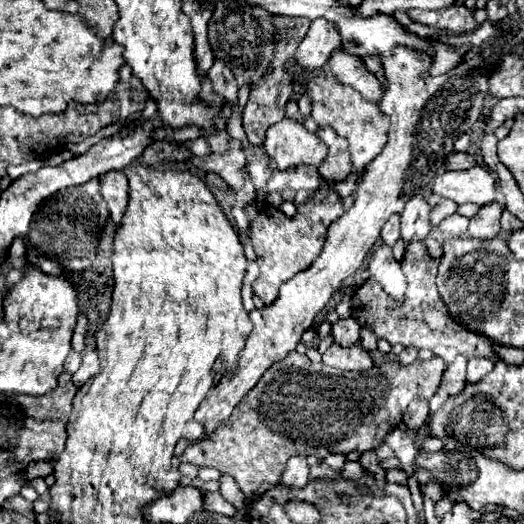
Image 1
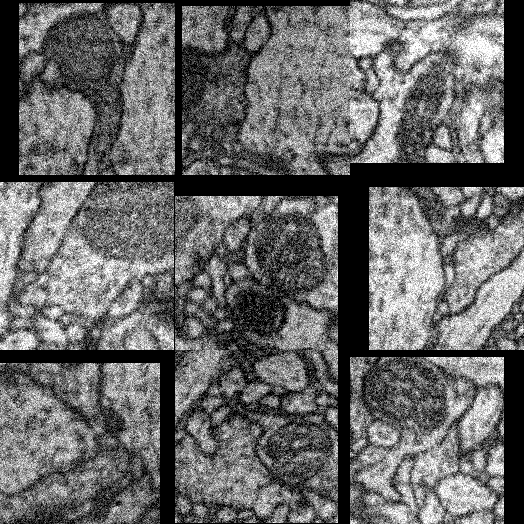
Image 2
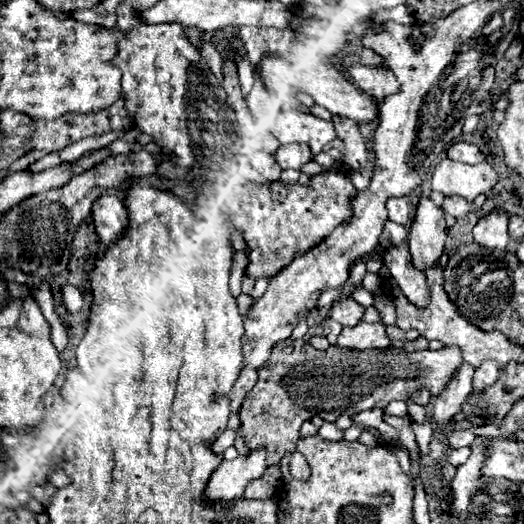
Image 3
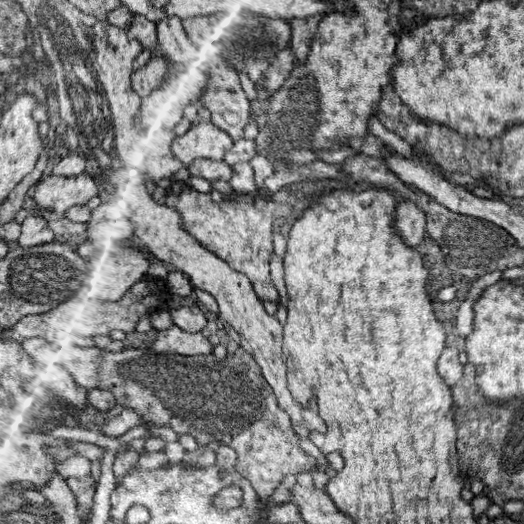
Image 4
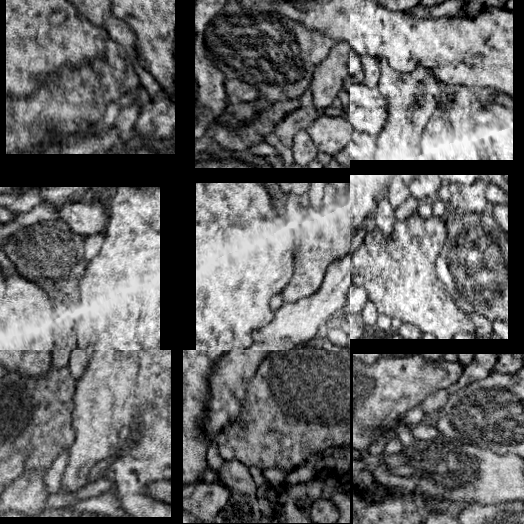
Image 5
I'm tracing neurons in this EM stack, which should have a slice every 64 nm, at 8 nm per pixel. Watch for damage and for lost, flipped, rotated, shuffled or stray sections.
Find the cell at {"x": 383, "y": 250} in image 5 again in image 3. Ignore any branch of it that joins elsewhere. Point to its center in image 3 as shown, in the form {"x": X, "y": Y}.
{"x": 441, "y": 322}

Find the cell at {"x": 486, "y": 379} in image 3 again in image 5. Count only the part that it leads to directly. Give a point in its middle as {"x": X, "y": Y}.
{"x": 509, "y": 364}

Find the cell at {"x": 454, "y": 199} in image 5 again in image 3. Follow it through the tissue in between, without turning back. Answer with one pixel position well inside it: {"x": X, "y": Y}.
{"x": 493, "y": 231}

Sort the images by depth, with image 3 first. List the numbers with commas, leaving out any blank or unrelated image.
3, 4, 1, 2, 5

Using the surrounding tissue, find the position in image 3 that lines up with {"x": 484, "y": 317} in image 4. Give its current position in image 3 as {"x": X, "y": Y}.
{"x": 40, "y": 336}

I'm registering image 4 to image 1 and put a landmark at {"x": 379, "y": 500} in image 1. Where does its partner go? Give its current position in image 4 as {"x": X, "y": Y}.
{"x": 144, "y": 481}

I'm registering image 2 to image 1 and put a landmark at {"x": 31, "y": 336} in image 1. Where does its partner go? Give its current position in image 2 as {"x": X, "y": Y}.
{"x": 46, "y": 157}

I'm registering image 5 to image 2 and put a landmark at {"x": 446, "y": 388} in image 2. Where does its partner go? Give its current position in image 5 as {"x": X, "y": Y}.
{"x": 299, "y": 40}

